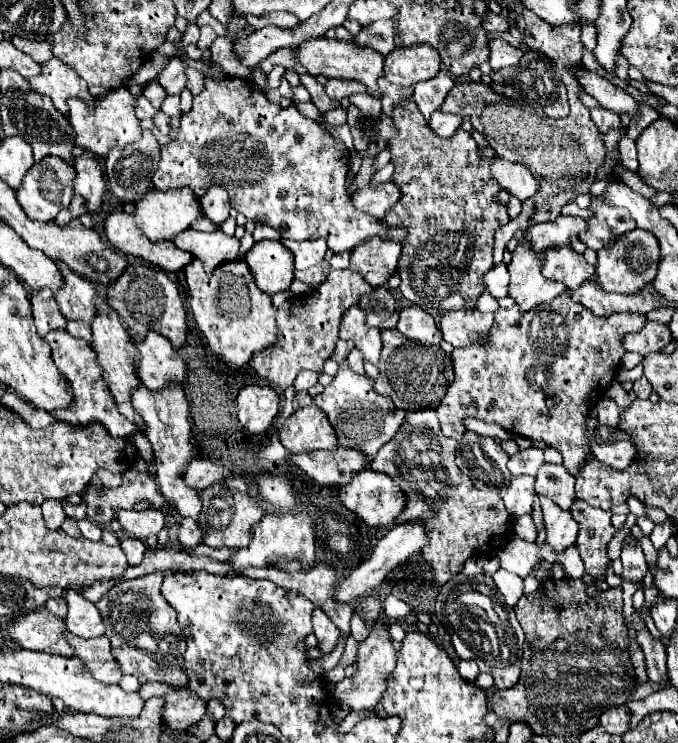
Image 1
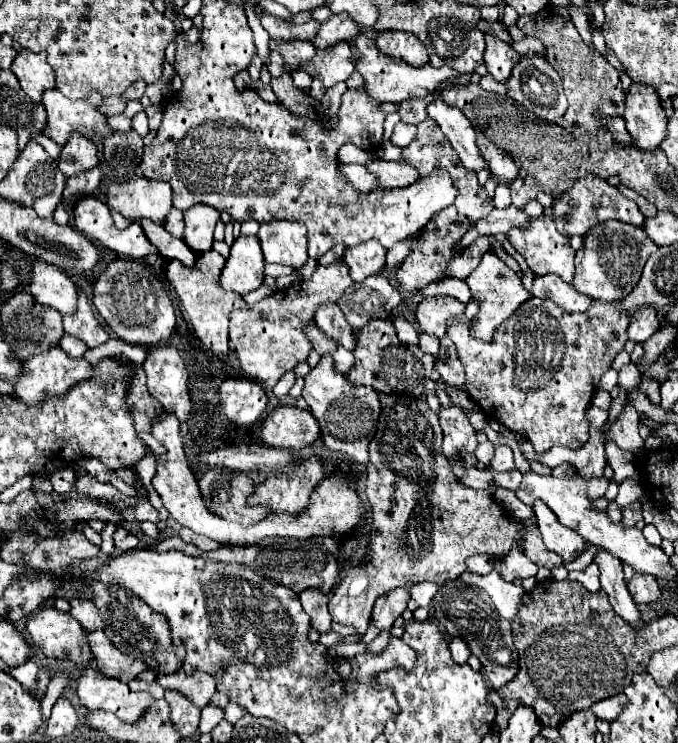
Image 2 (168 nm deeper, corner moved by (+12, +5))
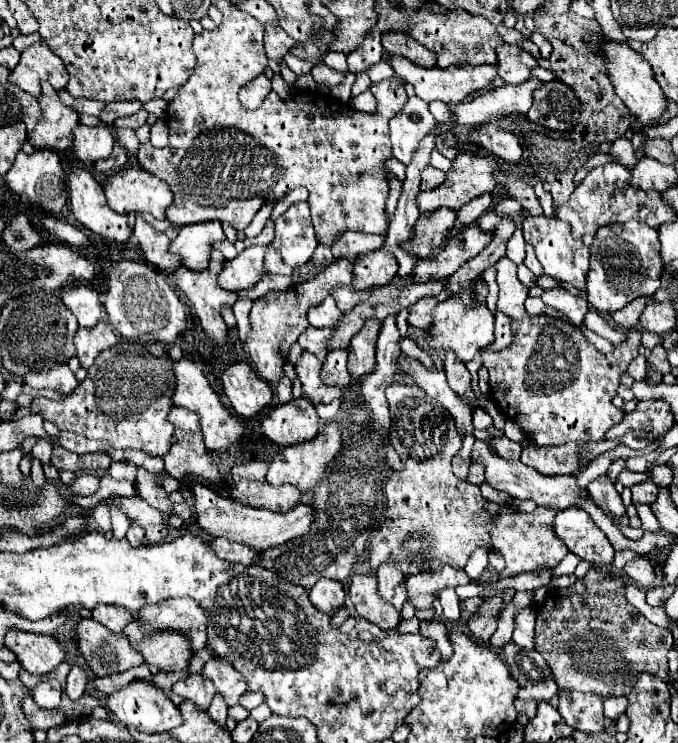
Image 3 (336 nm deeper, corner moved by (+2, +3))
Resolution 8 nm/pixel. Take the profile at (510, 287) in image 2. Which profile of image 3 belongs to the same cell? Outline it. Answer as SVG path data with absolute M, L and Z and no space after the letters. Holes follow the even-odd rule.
M464 289L462 293L438 303L432 313L432 327L426 331L426 345L436 351L454 351L462 363L468 363L478 349L488 347L494 341L494 317L488 307L476 307L474 293Z

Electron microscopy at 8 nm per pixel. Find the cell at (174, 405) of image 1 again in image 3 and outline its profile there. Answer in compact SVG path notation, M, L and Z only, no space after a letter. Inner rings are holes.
M194 485L192 491L194 491L194 503L198 507L198 525L204 531L208 531L214 537L226 537L230 541L246 543L250 547L256 547L258 551L266 551L270 547L276 547L290 539L298 539L306 535L310 523L314 521L314 509L304 503L292 507L286 513L272 513L268 509L248 507L248 505L240 505L230 499L224 499L204 485Z

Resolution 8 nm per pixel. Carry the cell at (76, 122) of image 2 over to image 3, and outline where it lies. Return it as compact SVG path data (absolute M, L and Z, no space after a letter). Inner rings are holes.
M42 83L42 95L38 97L38 103L40 103L40 109L42 109L42 115L34 127L32 133L28 133L28 143L34 147L34 149L50 149L50 151L64 151L72 145L72 131L74 127L78 125L78 113L70 107L66 107L58 95L56 95L56 89L50 87L50 83Z

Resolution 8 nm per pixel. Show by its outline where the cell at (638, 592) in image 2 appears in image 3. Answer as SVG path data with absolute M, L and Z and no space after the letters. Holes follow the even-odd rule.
M636 557L636 559L628 561L626 567L624 567L624 573L630 579L634 579L640 587L650 587L654 583L654 579L656 579L654 567L646 557Z

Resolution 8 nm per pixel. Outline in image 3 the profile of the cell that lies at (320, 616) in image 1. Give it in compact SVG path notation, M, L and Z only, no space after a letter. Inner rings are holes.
M318 579L318 583L310 589L310 601L318 611L334 613L336 609L344 607L344 585L334 579Z

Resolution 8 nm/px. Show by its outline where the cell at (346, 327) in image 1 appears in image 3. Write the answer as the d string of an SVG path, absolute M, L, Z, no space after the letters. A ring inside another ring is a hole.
M328 295L318 307L312 307L306 313L306 319L312 327L334 327L334 323L342 317L342 311L338 311L332 295Z

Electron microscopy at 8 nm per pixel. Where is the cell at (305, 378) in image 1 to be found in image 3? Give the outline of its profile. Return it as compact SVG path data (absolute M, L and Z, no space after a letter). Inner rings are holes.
M282 377L274 387L276 387L276 397L280 403L288 403L292 399L292 381L288 377Z

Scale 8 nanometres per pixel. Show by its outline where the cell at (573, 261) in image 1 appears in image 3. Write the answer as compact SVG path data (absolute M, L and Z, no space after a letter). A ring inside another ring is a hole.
M526 217L524 219L524 239L536 249L536 257L544 267L544 273L564 281L580 291L586 287L586 273L590 269L590 249L582 243L582 239L574 239L570 233L570 225L562 223L558 217Z

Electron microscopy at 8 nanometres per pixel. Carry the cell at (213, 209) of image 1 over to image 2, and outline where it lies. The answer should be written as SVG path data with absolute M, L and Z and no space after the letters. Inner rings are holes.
M192 205L192 209L184 211L184 243L196 253L204 253L212 249L212 233L220 213L210 205Z

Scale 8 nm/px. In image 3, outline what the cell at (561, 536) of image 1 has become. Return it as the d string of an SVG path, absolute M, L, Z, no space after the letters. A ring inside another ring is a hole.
M570 507L566 511L558 511L554 529L556 535L568 545L568 549L580 559L598 567L608 567L612 563L614 547L584 509Z

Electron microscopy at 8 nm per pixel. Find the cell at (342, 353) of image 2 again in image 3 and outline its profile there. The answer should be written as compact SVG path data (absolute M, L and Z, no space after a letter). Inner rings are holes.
M338 349L338 351L330 351L324 365L322 365L322 381L326 385L334 385L334 387L348 387L352 377L346 369L346 357L348 351Z

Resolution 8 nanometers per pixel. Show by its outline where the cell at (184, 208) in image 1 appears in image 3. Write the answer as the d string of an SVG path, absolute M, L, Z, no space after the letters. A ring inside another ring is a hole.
M142 167L120 169L106 177L102 187L108 207L122 215L144 211L152 213L156 219L164 219L164 211L172 203L168 183L150 175Z

